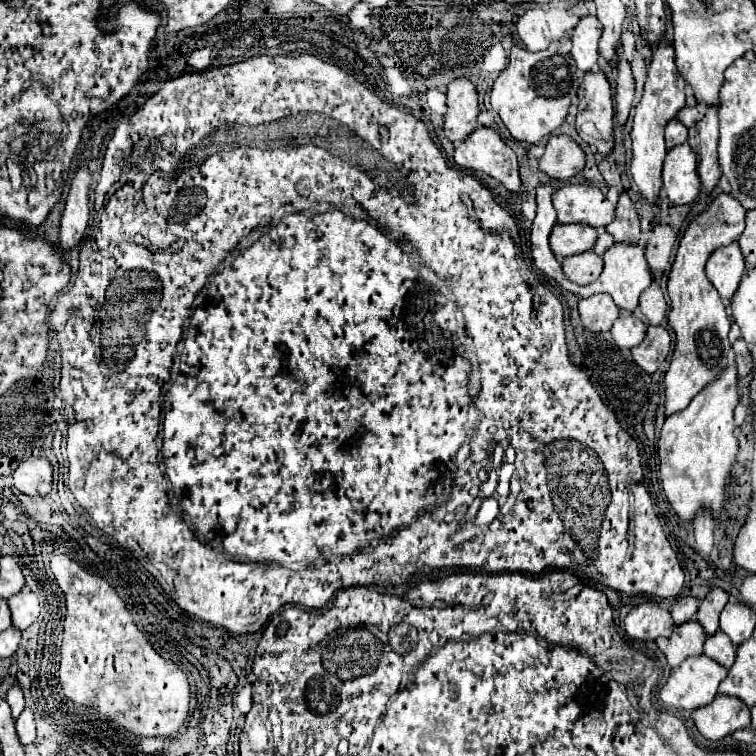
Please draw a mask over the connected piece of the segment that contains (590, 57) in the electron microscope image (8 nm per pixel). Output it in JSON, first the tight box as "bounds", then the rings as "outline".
{"bounds":[572,16,602,72],"outline":[[[584,16],[572,32],[572,58],[582,72],[594,70],[598,60],[598,38],[602,24],[596,16]]]}

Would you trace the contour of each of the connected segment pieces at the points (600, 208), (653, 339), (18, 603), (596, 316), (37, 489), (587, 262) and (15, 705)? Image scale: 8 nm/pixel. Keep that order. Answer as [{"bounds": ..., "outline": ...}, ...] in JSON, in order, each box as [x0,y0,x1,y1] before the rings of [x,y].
[{"bounds":[552,184,614,230],"outline":[[[592,184],[564,186],[552,194],[552,204],[562,224],[580,222],[602,230],[614,220],[614,204]]]},{"bounds":[632,326,670,374],"outline":[[[648,326],[642,344],[632,348],[634,362],[648,374],[654,374],[658,364],[666,360],[670,352],[670,334],[662,326]]]},{"bounds":[8,592,40,630],"outline":[[[18,592],[8,600],[12,612],[12,626],[18,630],[30,628],[40,614],[40,604],[34,592]]]},{"bounds":[578,294,618,332],"outline":[[[594,294],[578,302],[582,326],[590,332],[608,332],[618,318],[618,306],[606,294]]]},{"bounds":[14,458,52,496],"outline":[[[28,458],[14,472],[14,486],[22,494],[46,496],[52,490],[52,464],[46,458]]]},{"bounds":[562,250,604,286],"outline":[[[592,250],[562,260],[564,276],[566,276],[570,282],[578,284],[578,286],[586,286],[586,284],[594,282],[594,280],[600,276],[602,268],[604,268],[602,258],[600,258],[598,254],[594,254]]]},{"bounds":[6,686,24,718],"outline":[[[12,686],[12,688],[8,690],[8,694],[6,694],[6,702],[10,704],[14,718],[18,718],[20,712],[24,710],[24,694],[22,694],[22,690],[20,690],[18,686]]]}]

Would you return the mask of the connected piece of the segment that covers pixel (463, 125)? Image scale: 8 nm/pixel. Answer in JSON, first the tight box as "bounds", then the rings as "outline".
{"bounds":[444,78,480,142],"outline":[[[456,78],[448,84],[448,112],[444,116],[444,134],[452,142],[464,140],[474,128],[480,114],[478,92],[468,78]]]}

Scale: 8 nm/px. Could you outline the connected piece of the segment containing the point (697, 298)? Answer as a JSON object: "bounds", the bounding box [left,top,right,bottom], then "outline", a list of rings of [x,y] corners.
{"bounds":[664,194,746,418],"outline":[[[720,194],[708,206],[706,212],[702,212],[694,222],[690,222],[686,234],[680,240],[676,260],[668,274],[668,294],[672,306],[668,314],[668,324],[676,334],[676,348],[670,360],[670,368],[664,374],[666,418],[672,416],[674,412],[684,410],[690,404],[690,400],[706,384],[716,380],[730,362],[730,342],[728,342],[730,320],[726,316],[724,304],[716,288],[706,278],[704,264],[712,254],[712,250],[740,238],[740,234],[744,232],[744,218],[746,210],[742,208],[742,204],[738,204],[738,200],[734,200],[730,194]]]}

